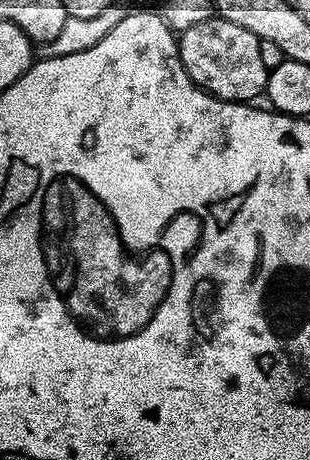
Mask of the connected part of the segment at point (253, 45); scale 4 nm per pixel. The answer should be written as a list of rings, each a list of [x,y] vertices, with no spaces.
[[[215,18],[208,22],[199,22],[196,26],[188,26],[178,36],[178,53],[184,70],[190,75],[190,80],[203,88],[212,96],[219,96],[227,102],[254,102],[266,91],[268,70],[260,55],[260,40],[252,30],[244,30],[244,26],[236,26],[236,22],[228,22]]]

